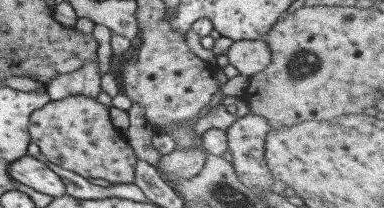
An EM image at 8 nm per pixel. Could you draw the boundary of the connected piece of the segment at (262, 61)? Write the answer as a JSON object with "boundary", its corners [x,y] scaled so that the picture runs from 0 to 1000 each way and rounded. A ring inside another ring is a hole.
{"boundary":[[[682,183],[604,197],[586,264],[594,308],[643,370],[677,351],[706,288],[701,226]]]}

